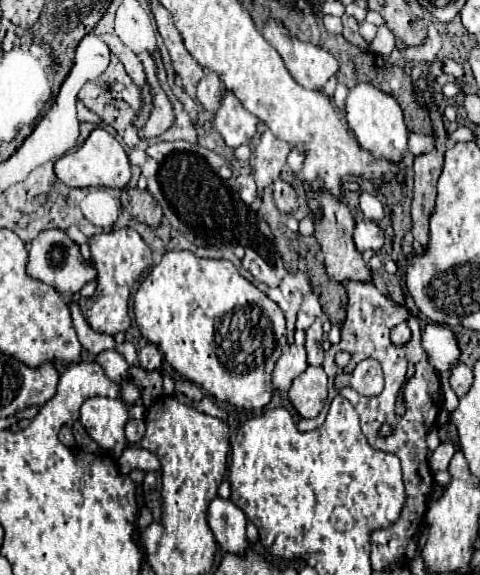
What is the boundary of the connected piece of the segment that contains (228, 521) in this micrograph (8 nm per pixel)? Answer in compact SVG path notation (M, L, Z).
M214 498L208 506L208 526L222 550L232 554L246 550L246 516L234 502Z

